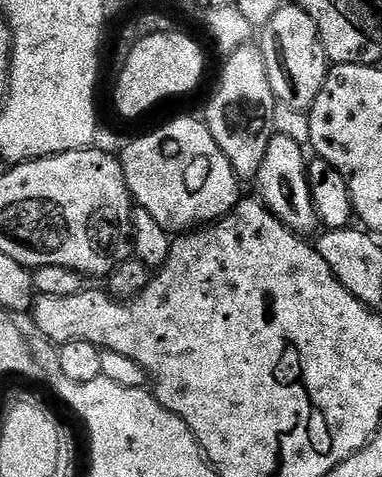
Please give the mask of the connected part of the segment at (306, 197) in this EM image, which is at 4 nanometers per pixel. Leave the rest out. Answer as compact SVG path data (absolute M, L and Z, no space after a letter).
M274 133L269 140L269 148L265 148L265 161L261 163L261 172L257 179L259 191L258 197L264 206L269 208L269 212L273 212L273 216L277 216L277 220L281 220L290 230L295 231L300 236L310 235L311 229L319 226L319 217L313 208L313 196L309 192L309 180L307 179L308 155L303 155L304 147L298 142L291 140L288 136L281 133Z

